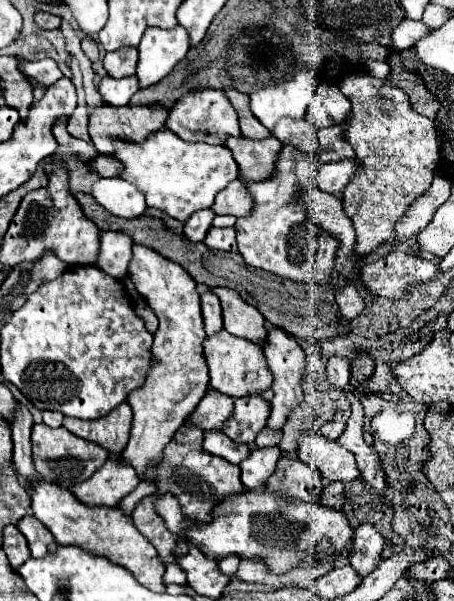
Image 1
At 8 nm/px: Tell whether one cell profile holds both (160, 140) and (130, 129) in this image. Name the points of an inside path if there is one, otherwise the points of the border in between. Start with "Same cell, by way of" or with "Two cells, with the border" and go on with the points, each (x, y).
Two cells, with the border (113, 155), (114, 148), (110, 144), (110, 138), (124, 139), (128, 142), (141, 142), (152, 132), (166, 128)

